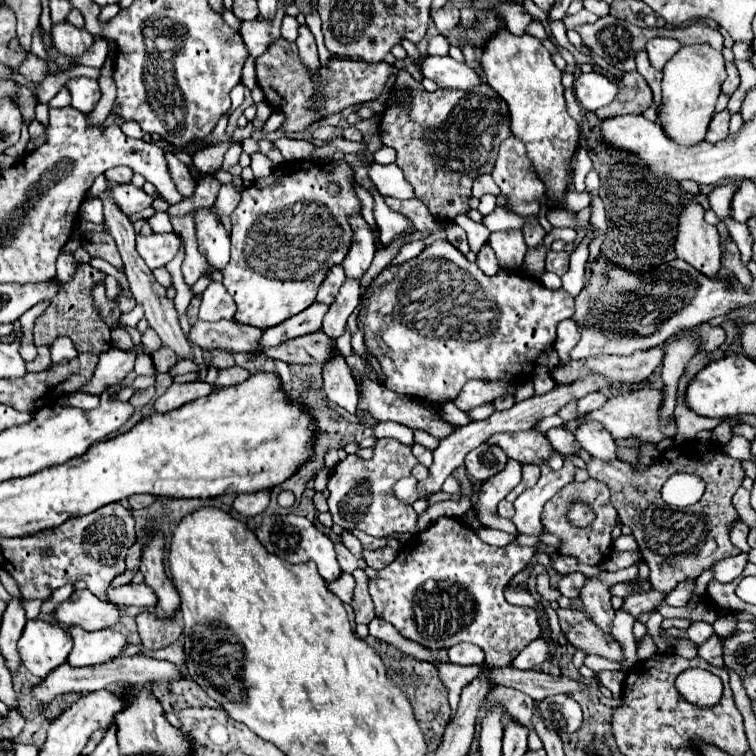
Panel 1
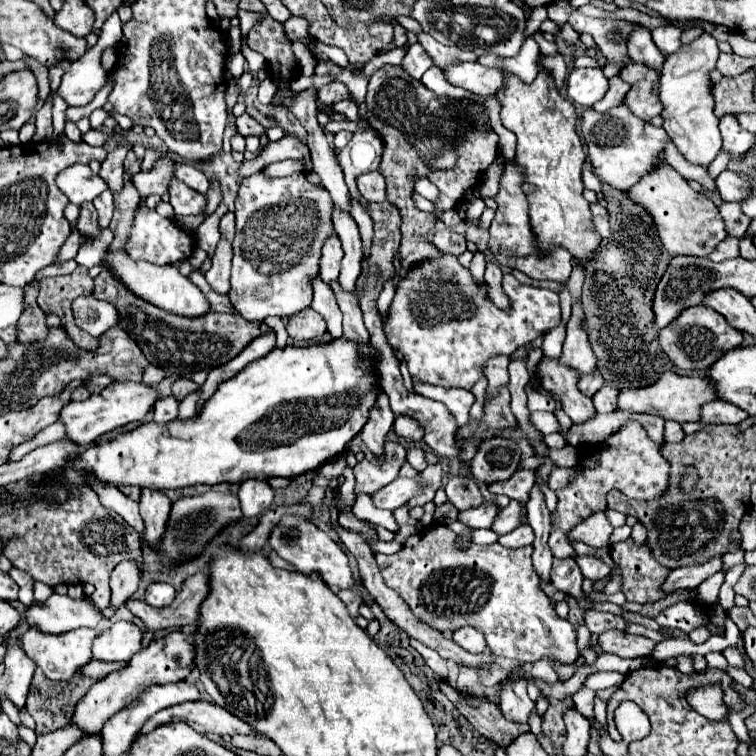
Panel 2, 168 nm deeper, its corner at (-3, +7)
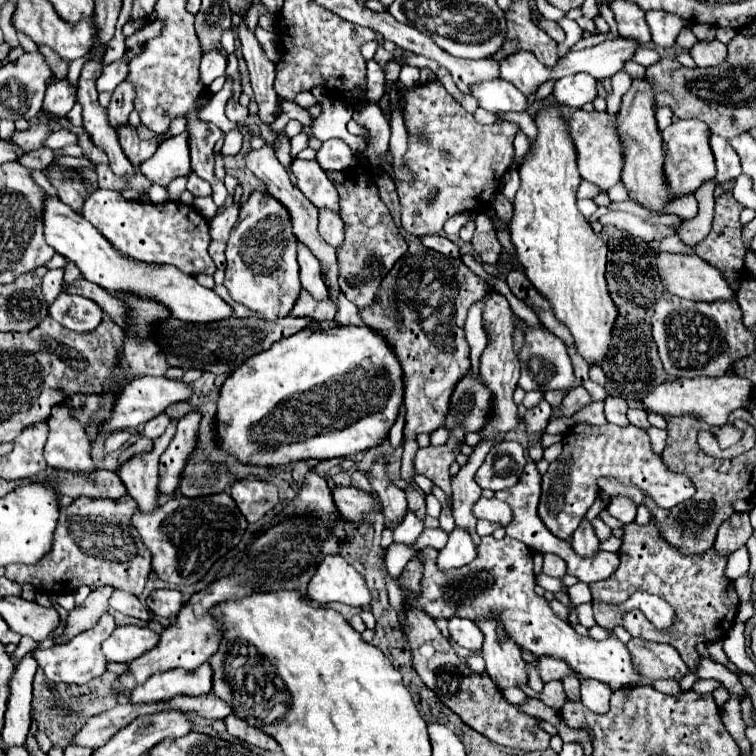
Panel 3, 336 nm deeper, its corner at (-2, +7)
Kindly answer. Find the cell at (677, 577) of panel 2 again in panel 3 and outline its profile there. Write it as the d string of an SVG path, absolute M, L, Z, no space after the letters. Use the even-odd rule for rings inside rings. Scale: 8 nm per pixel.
M734 513L720 525L714 551L720 557L730 557L750 539L750 535L752 535L752 525L748 521L748 513Z

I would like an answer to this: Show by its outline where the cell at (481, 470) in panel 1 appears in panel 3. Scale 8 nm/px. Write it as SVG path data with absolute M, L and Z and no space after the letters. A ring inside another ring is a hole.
M502 441L490 449L486 461L476 471L476 483L490 491L510 489L516 485L524 465L526 457L522 445L516 441Z

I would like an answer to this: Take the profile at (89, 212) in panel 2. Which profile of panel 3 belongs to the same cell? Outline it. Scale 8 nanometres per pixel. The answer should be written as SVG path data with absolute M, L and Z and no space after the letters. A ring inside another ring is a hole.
M52 163L52 167L54 167L54 177L50 179L50 183L56 187L60 201L64 201L72 211L82 213L84 199L86 199L86 193L88 193L86 187L82 187L82 183L80 183L78 179L76 179L76 181L62 183L62 181L60 181L60 175L58 175L58 171L60 171L62 167L58 167L56 163Z

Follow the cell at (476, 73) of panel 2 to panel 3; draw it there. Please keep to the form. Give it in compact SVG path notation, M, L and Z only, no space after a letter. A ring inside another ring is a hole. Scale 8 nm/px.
M500 77L496 81L484 81L484 85L472 85L472 95L482 109L492 113L526 111L526 95Z

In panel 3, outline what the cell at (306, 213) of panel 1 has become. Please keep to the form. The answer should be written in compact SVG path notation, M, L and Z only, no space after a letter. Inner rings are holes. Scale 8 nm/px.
M252 191L240 205L238 221L230 233L224 287L236 303L242 303L260 319L276 321L286 317L302 291L296 253L298 239L292 231L292 217L288 209L268 191Z

